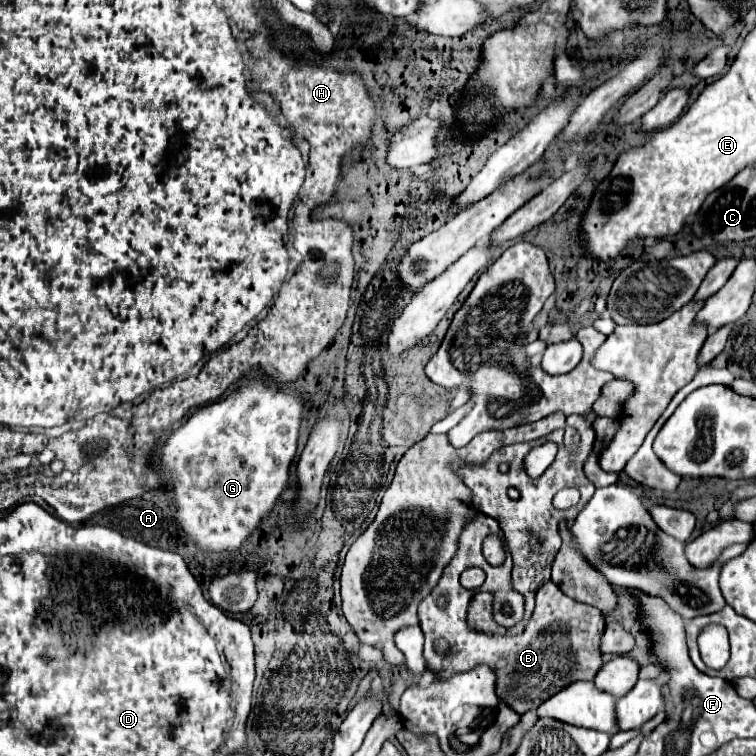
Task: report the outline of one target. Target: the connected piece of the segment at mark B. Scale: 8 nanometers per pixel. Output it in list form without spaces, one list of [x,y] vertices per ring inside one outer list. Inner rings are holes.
[[[478,513],[472,523],[464,527],[460,535],[460,549],[456,557],[444,569],[444,577],[440,585],[420,603],[418,617],[420,627],[424,631],[424,657],[428,669],[436,671],[438,677],[450,677],[452,673],[462,673],[464,669],[472,669],[472,665],[488,663],[496,669],[498,683],[496,691],[500,699],[512,705],[516,713],[526,713],[528,709],[536,709],[542,701],[570,685],[572,681],[592,681],[602,667],[602,651],[600,637],[604,633],[606,621],[600,609],[580,603],[568,595],[564,595],[552,581],[546,581],[536,593],[536,609],[520,635],[494,635],[476,631],[468,625],[468,607],[472,597],[478,591],[494,591],[493,606],[503,606],[503,600],[511,600],[512,557],[506,555],[506,561],[498,567],[492,567],[482,555],[482,541],[486,535],[502,535],[502,529],[496,519]],[[468,567],[480,567],[486,571],[486,581],[480,589],[464,589],[460,585],[460,573]],[[438,597],[448,597],[444,607],[438,607]],[[436,639],[448,641],[448,651],[438,653],[434,649]]]

